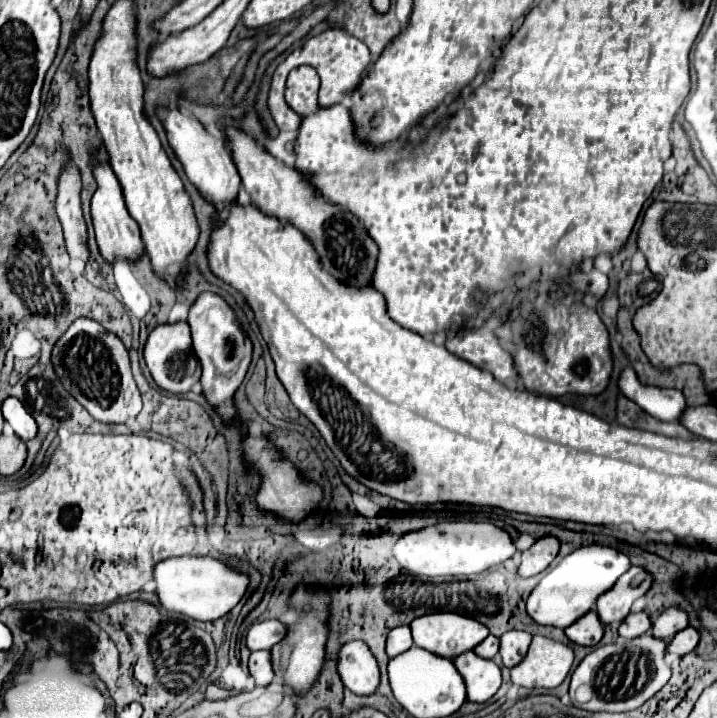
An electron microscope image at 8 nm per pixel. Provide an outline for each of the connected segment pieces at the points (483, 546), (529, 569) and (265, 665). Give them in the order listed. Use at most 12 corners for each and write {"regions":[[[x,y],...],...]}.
{"regions":[[[444,520],[400,534],[414,576],[472,576],[514,550],[492,522]],[[538,538],[522,552],[518,574],[536,576],[556,558],[560,540]],[[270,650],[252,652],[248,670],[256,686],[274,678]]]}

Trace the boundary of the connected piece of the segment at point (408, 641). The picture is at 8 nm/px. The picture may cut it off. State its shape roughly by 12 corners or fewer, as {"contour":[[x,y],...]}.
{"contour":[[408,626],[390,630],[386,640],[388,658],[412,646]]}

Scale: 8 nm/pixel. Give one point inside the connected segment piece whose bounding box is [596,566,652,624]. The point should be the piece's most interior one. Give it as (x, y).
(613, 606)

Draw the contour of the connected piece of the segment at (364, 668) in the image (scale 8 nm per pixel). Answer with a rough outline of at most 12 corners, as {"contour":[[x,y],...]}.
{"contour":[[348,642],[338,672],[348,690],[370,696],[380,670],[370,648]]}

